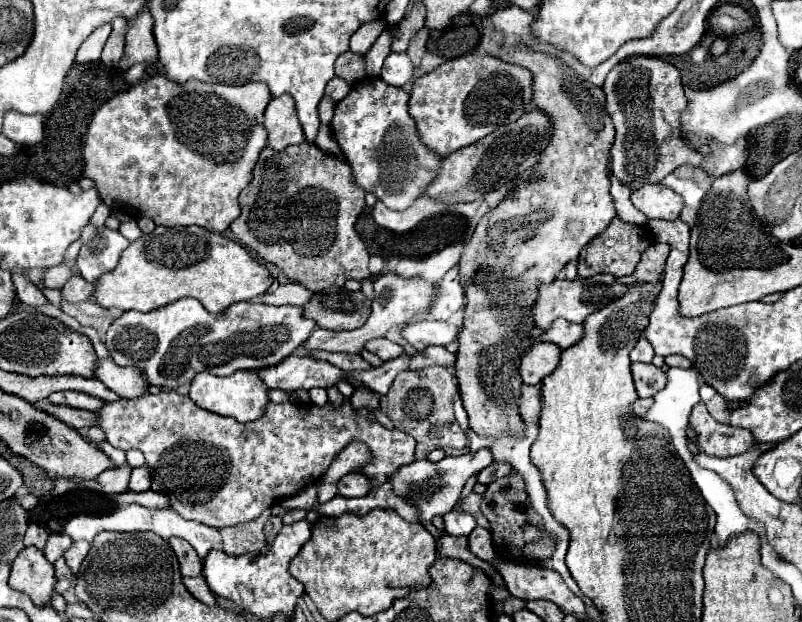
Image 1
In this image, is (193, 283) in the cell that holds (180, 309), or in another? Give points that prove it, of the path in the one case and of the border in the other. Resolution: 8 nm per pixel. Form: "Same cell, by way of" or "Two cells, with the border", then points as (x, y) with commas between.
Two cells, with the border (141, 312), (153, 311), (168, 303), (173, 303), (176, 299), (186, 297), (198, 299), (210, 313), (216, 314), (224, 311)

